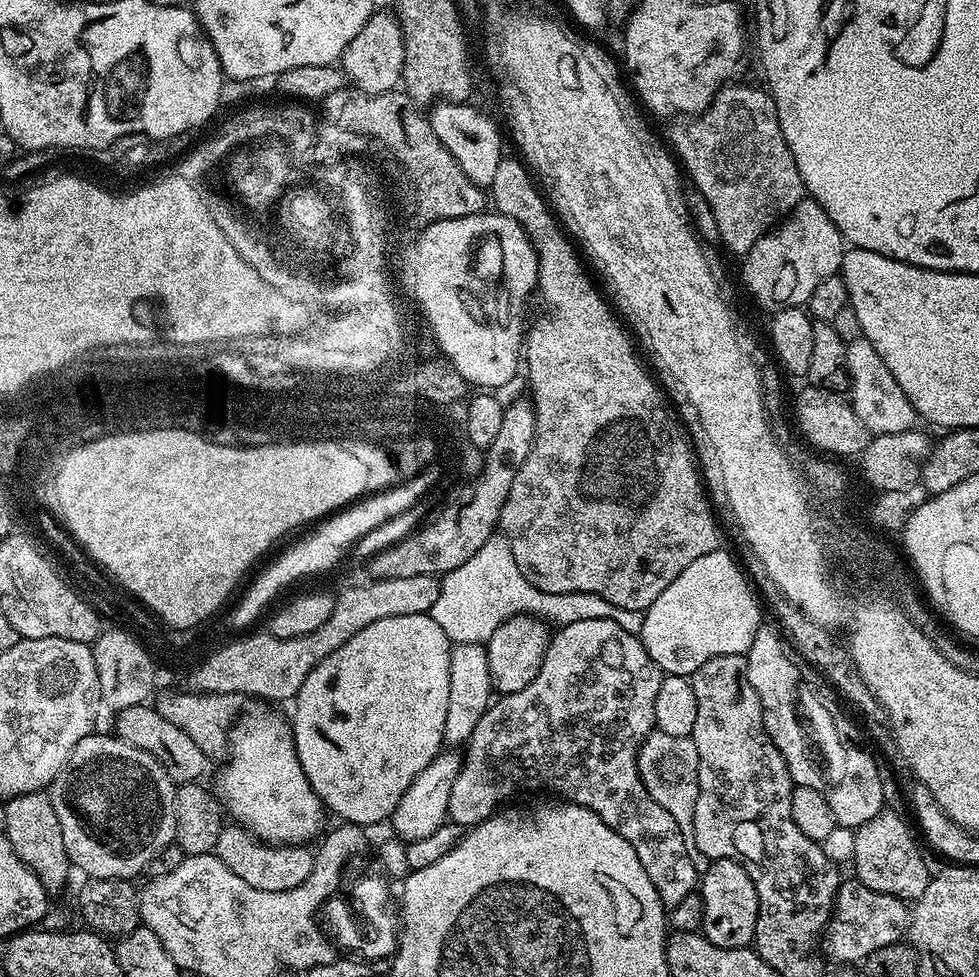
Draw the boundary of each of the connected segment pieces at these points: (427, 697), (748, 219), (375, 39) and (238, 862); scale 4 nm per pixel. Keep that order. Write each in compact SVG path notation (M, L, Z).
M427 612L402 614L398 618L381 618L379 622L370 622L370 626L366 626L366 630L358 630L358 634L354 634L354 638L350 638L345 644L338 646L338 650L334 650L332 654L322 658L322 662L318 662L318 666L314 666L314 670L310 670L310 674L306 674L306 678L302 682L302 690L298 690L294 701L296 709L293 710L292 716L290 715L292 742L310 786L331 815L333 812L334 815L340 816L336 818L345 824L369 826L368 824L380 824L383 820L385 823L398 806L398 802L402 802L402 794L406 794L406 790L410 790L410 782L414 782L414 778L418 778L418 774L422 774L422 770L426 770L426 766L430 766L433 758L440 755L444 744L446 701L450 699L450 654L453 647L452 641L446 638L446 634L442 634L442 626L438 626L438 622L434 622L431 614Z
M736 83L721 88L705 112L673 123L676 125L672 128L671 147L687 179L688 176L692 179L701 198L712 207L712 220L716 223L721 242L732 252L746 254L754 242L758 242L758 238L772 231L792 209L800 205L806 193L802 174L798 174L798 166L794 162L794 154L790 154L786 138L782 138L782 126L778 122L778 110L772 101L771 91L763 87L747 88L744 84Z
M373 11L366 26L358 30L354 42L346 46L338 61L347 83L368 96L393 91L404 78L404 35L399 19L391 11L388 12Z
M235 822L224 826L218 834L214 854L233 874L238 874L242 882L254 886L254 890L294 890L294 886L302 886L302 882L306 882L306 877L310 875L310 870L314 870L314 852L311 847L265 844L253 832L247 832Z

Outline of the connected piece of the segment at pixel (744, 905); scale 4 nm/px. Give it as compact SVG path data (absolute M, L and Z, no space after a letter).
M713 860L698 880L700 924L702 934L714 946L746 948L756 939L758 922L758 890L750 882L750 874L737 860Z

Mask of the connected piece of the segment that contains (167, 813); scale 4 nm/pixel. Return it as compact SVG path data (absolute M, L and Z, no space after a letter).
M115 734L82 738L50 785L54 814L58 814L58 826L62 826L62 842L66 842L69 861L75 867L77 864L85 877L94 879L131 881L139 872L143 873L150 858L174 841L176 789L170 774L146 750L130 746Z

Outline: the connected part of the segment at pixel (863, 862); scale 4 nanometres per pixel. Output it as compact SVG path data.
M881 810L860 825L854 832L854 850L851 867L856 867L855 879L862 881L870 890L890 894L905 902L915 902L926 890L929 875L924 861L925 853L916 845L908 820L887 810Z

